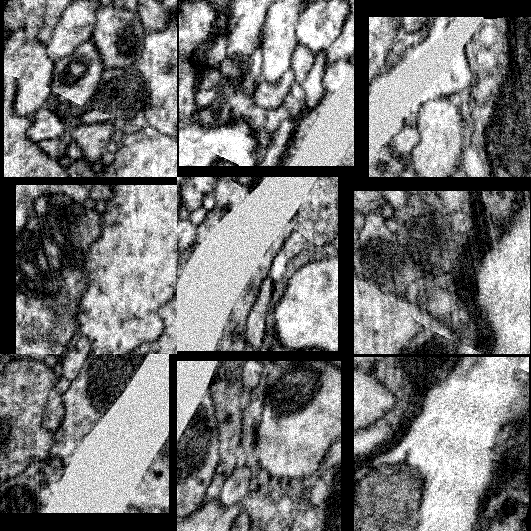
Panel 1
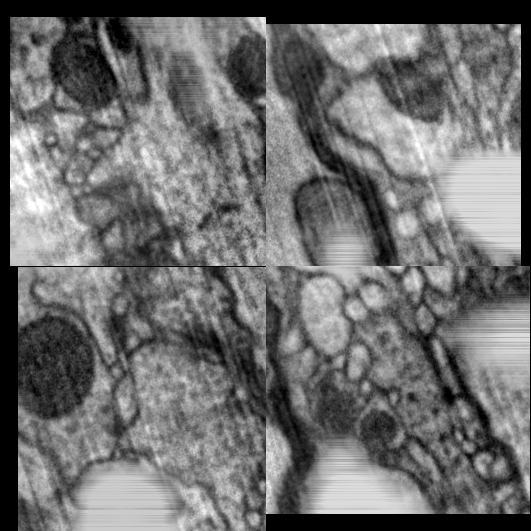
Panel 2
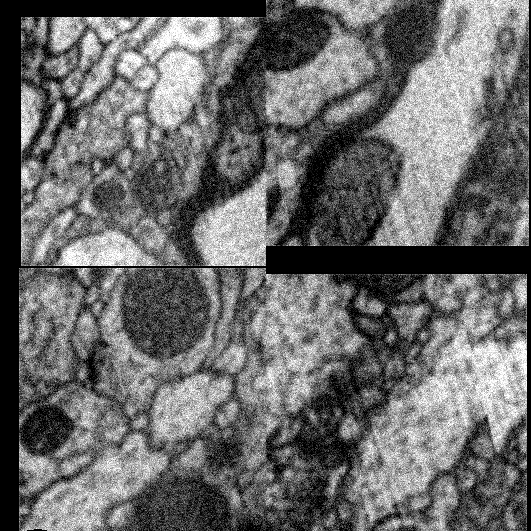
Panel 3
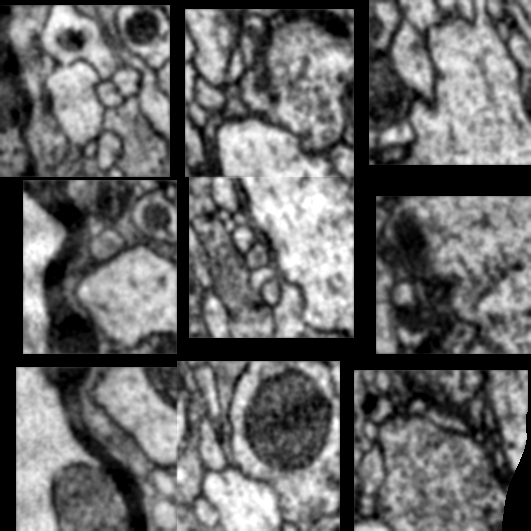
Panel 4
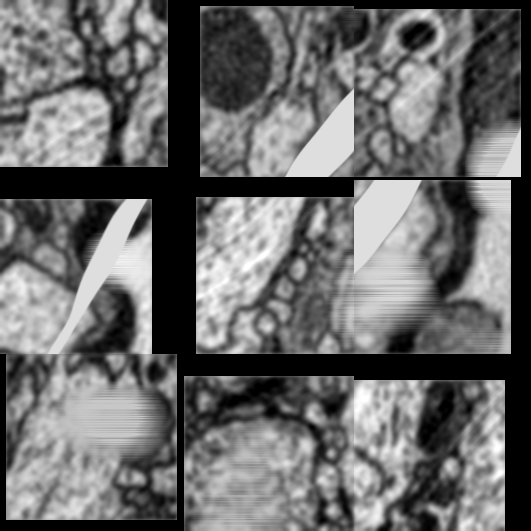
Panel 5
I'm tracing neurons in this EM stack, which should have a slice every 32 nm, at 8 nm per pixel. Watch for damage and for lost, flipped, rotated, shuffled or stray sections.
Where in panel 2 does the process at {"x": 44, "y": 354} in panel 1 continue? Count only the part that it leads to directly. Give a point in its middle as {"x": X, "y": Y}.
{"x": 142, "y": 326}

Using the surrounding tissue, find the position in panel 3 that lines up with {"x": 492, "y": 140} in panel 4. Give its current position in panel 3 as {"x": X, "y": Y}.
{"x": 278, "y": 291}

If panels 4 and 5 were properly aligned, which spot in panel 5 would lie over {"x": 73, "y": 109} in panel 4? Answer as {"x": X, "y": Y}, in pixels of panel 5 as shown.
{"x": 415, "y": 107}

